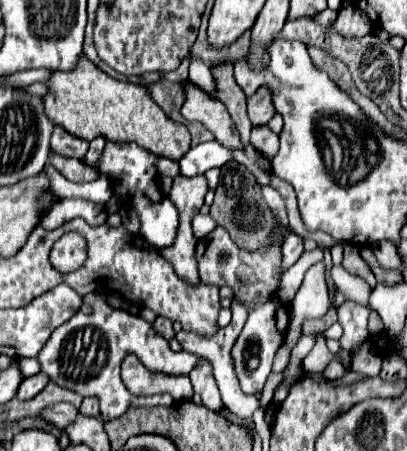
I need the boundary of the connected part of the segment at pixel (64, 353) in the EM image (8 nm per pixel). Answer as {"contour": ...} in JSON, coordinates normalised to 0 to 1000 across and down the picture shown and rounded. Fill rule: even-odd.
{"contour":[[[216,652],[211,674],[226,683],[221,696],[201,687],[182,696],[162,718],[147,718],[128,741],[123,754],[93,780],[93,803],[103,825],[152,860],[182,865],[201,878],[236,878],[246,887],[246,922],[251,931],[280,931],[300,922],[319,900],[354,905],[354,900],[418,900],[428,882],[418,874],[378,874],[378,878],[329,878],[314,869],[295,838],[295,803],[310,780],[329,780],[349,807],[373,825],[408,825],[408,829],[462,829],[486,789],[467,780],[423,780],[413,754],[373,732],[373,718],[359,714],[339,696],[319,696],[310,687],[270,683],[251,652]]]}

